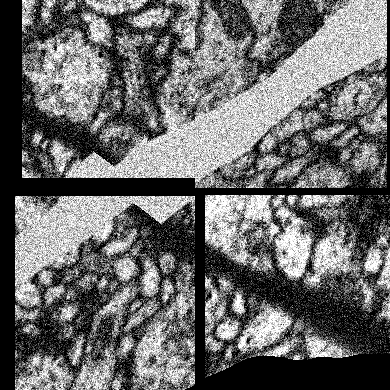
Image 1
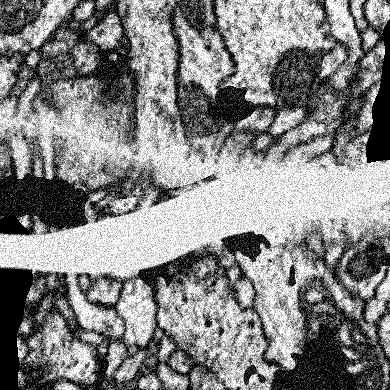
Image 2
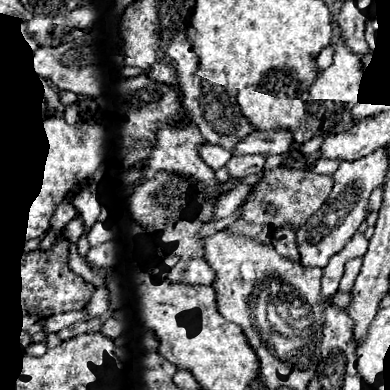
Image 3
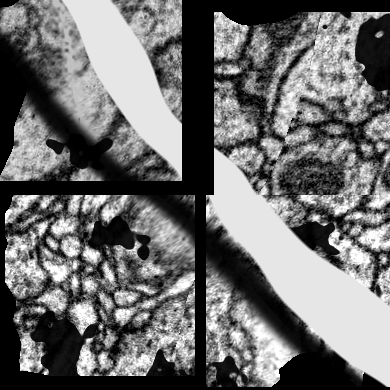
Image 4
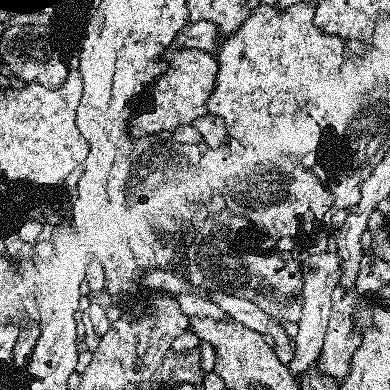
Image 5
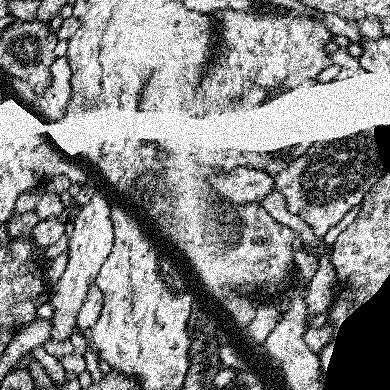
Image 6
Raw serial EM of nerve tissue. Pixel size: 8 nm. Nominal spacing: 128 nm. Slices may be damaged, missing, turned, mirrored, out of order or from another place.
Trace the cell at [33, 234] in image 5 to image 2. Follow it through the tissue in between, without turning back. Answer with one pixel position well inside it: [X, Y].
[90, 318]

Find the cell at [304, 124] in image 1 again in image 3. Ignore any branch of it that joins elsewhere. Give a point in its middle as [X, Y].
[241, 166]

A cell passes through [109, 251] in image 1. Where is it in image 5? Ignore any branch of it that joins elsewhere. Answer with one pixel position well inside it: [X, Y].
[26, 342]

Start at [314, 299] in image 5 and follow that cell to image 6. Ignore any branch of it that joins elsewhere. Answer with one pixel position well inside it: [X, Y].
[267, 316]

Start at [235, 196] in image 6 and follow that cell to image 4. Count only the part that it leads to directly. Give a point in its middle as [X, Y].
[389, 125]

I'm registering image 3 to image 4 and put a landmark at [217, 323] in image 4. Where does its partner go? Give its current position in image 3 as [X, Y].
[156, 364]

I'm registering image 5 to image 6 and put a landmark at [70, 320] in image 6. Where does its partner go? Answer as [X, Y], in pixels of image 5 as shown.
[74, 287]

